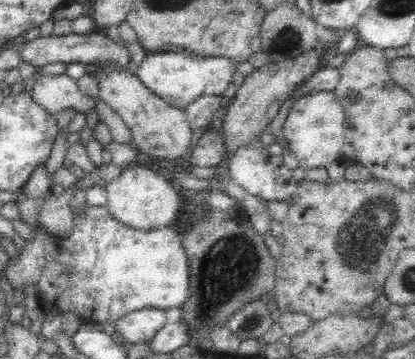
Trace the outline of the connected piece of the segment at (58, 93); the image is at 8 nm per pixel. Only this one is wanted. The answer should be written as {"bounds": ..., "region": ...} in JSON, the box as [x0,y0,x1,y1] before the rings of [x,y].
{"bounds":[30,73,99,116],"region":[[[67,73],[37,78],[30,93],[35,102],[53,116],[60,110],[71,108],[86,113],[91,109],[95,110],[99,101],[99,98],[87,97],[81,93],[77,82]]]}

